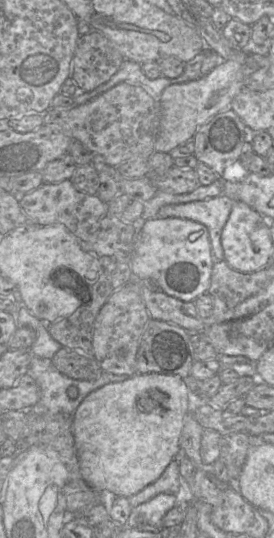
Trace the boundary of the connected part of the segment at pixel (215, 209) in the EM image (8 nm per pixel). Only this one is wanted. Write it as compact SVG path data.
M219 195L205 200L164 205L159 209L157 215L159 218L191 219L206 226L211 243L211 256L215 263L224 260L221 233L233 207L233 202L229 197Z

